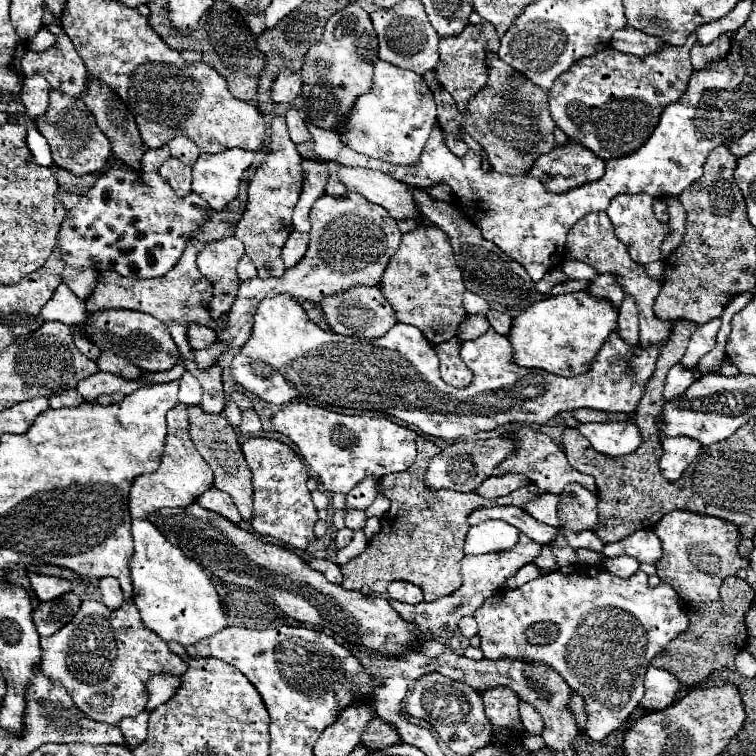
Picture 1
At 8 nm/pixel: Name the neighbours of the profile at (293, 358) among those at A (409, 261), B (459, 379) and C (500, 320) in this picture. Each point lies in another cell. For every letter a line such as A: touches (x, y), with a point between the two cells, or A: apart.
A: touches (421, 331)
B: touches (465, 365)
C: touches (498, 331)

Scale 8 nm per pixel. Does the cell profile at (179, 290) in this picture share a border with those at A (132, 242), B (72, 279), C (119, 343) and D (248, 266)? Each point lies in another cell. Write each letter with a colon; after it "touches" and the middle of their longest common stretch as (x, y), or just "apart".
A: touches (147, 278)
B: touches (94, 287)
C: touches (148, 314)
D: apart

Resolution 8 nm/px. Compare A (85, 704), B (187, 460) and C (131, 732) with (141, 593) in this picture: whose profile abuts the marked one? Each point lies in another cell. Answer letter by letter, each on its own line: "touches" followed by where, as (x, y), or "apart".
A: touches (145, 624)
B: touches (140, 518)
C: apart

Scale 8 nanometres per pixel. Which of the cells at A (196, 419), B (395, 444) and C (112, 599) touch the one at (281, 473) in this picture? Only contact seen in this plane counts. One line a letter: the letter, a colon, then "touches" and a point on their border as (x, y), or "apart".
A: touches (250, 480)
B: touches (304, 462)
C: apart

